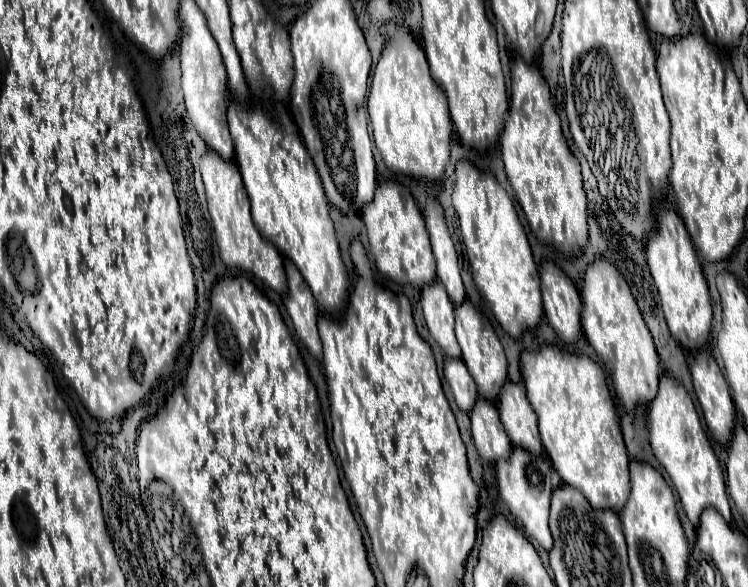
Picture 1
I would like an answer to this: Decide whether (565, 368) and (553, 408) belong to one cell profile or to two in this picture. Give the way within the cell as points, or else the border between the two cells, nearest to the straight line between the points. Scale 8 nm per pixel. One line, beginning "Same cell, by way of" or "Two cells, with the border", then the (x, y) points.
Same cell, by way of (561, 395)

